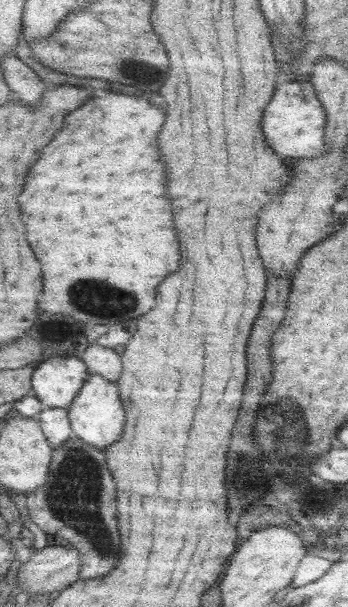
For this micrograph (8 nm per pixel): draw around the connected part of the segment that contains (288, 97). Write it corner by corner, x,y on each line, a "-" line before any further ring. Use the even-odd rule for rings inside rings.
292,81
292,83
278,85
274,89
274,95
272,95
272,99
268,101
268,105
264,107
264,113
262,113
262,133
264,133
264,139
266,139
268,147
282,161
286,157
290,157
290,159
316,159
316,157
328,155
330,145
326,141
326,111
324,111
322,103
320,103
320,99
316,97
310,81
302,81
302,83

